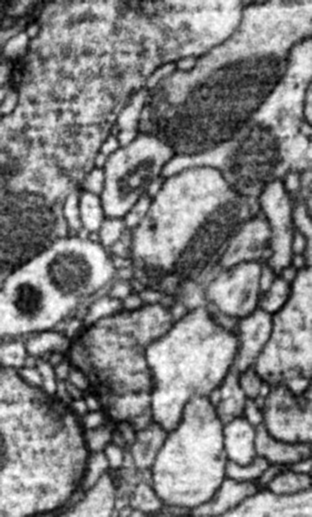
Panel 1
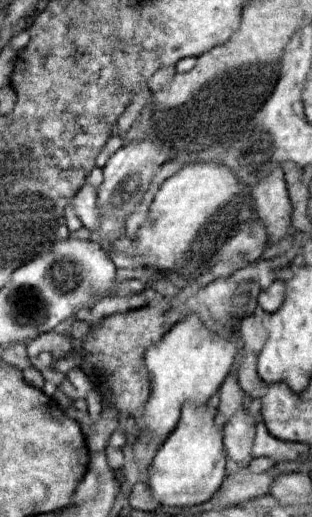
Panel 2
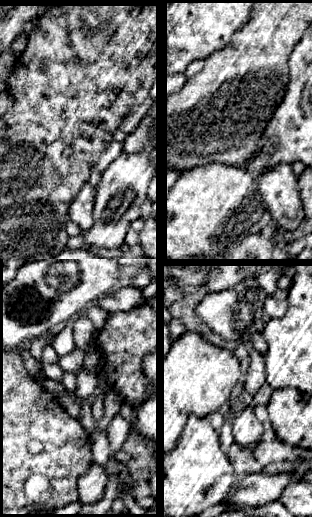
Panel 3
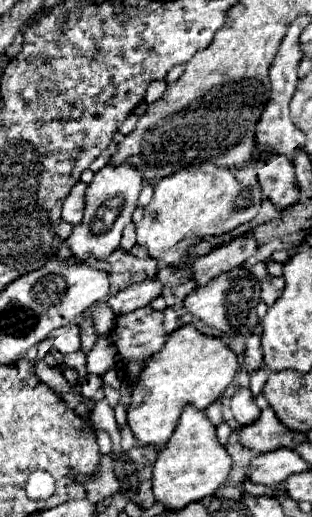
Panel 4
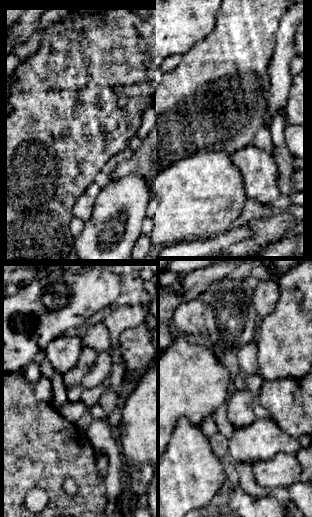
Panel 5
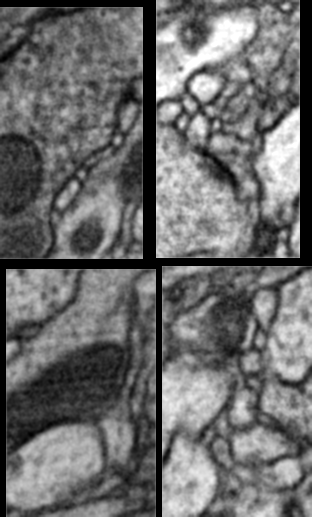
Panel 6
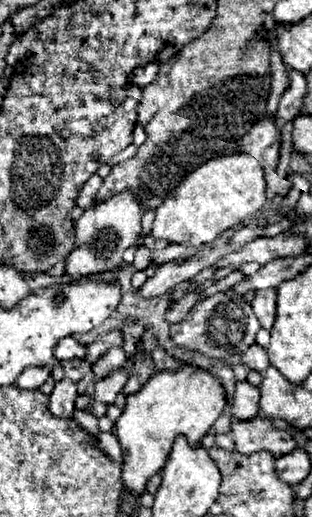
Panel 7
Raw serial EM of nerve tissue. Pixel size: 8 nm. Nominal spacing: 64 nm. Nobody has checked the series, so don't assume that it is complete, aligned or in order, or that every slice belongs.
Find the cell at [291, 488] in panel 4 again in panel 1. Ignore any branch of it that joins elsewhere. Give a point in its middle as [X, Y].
[287, 483]

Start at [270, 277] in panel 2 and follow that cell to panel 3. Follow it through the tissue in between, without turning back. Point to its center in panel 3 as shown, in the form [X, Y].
[268, 281]

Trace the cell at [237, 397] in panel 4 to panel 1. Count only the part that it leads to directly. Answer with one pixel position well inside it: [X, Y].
[239, 434]

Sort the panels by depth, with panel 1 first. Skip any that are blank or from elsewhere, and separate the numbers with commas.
1, 2, 3, 4, 5, 6, 7

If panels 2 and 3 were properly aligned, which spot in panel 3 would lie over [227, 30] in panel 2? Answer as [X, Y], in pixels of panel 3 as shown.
[238, 32]

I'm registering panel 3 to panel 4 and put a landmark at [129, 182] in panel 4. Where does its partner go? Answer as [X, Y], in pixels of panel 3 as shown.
[135, 180]

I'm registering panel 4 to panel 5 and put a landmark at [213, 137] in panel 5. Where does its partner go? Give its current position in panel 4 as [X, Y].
[215, 147]

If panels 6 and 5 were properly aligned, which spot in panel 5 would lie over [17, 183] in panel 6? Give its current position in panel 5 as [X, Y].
[37, 186]

